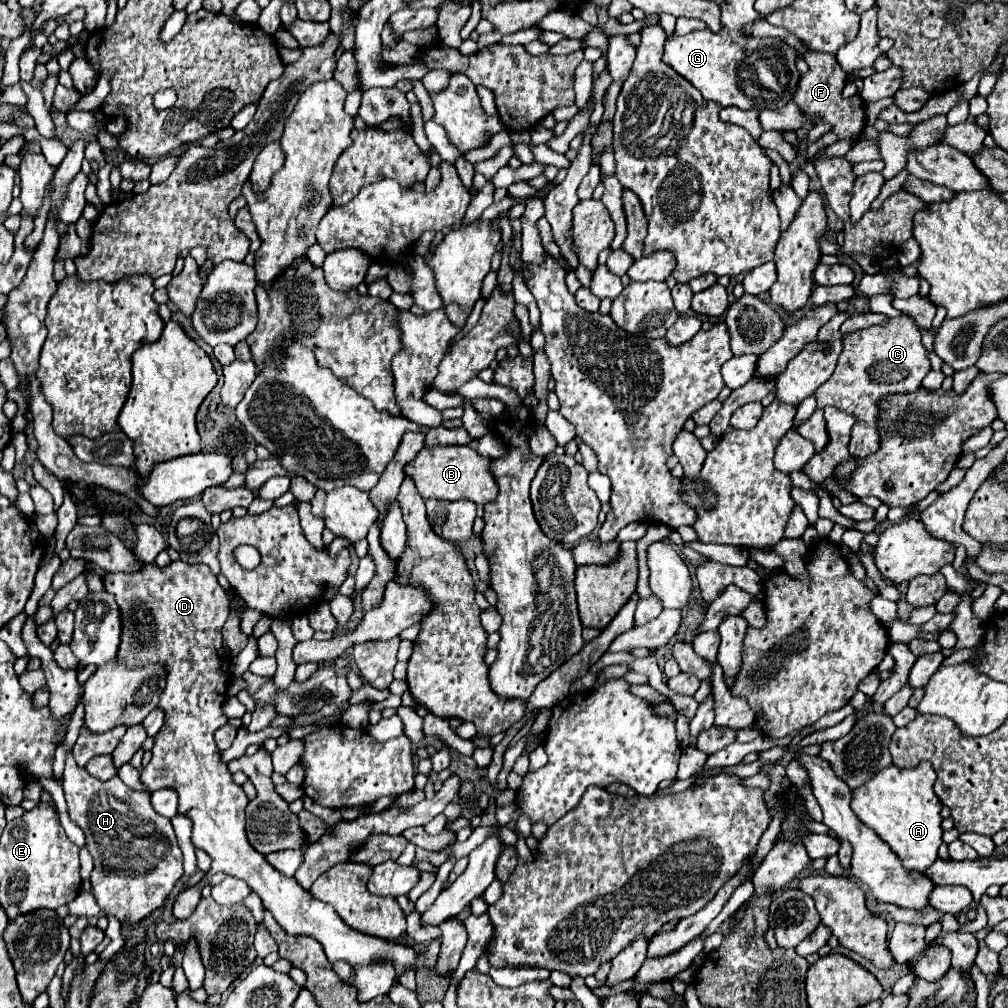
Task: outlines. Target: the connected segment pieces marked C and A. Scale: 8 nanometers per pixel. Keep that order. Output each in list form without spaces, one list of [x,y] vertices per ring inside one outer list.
[[[889,318],[883,324],[863,328],[859,332],[843,336],[843,352],[839,356],[837,368],[831,378],[815,392],[817,408],[835,406],[857,418],[853,426],[849,452],[857,458],[865,458],[879,450],[877,434],[877,402],[887,394],[915,392],[921,388],[921,380],[929,372],[931,364],[927,350],[921,344],[921,334],[917,326],[907,318]]]
[[[921,762],[915,768],[901,770],[897,766],[883,768],[867,784],[851,790],[851,808],[863,824],[889,844],[889,848],[901,858],[907,870],[923,872],[937,860],[941,846],[941,804],[933,792],[935,770],[929,762]]]

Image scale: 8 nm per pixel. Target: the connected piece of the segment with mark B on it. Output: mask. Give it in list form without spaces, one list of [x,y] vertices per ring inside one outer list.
[[[439,446],[439,448],[423,448],[415,460],[411,460],[405,468],[405,476],[411,478],[423,496],[423,500],[429,498],[441,498],[441,500],[471,500],[479,506],[485,506],[487,502],[493,502],[499,488],[495,484],[495,478],[489,474],[489,458],[481,458],[471,446]]]

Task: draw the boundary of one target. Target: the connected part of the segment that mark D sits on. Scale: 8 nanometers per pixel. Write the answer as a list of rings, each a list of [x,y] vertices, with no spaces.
[[[181,560],[163,568],[141,564],[141,570],[133,574],[105,574],[103,586],[115,596],[123,616],[123,636],[115,660],[125,662],[129,668],[163,664],[167,672],[167,684],[157,704],[157,708],[165,712],[165,722],[155,734],[151,760],[143,768],[141,780],[151,790],[171,788],[177,792],[177,812],[193,822],[191,840],[195,848],[205,850],[213,860],[205,880],[177,894],[173,916],[189,918],[201,898],[201,888],[209,884],[213,874],[225,872],[245,880],[287,934],[315,938],[323,946],[329,962],[343,960],[351,966],[365,966],[391,960],[397,974],[413,968],[417,954],[411,946],[351,930],[335,914],[331,904],[315,900],[295,878],[275,872],[265,856],[247,844],[245,806],[249,800],[243,788],[233,782],[231,772],[227,770],[227,764],[221,762],[221,752],[213,742],[215,730],[229,720],[223,712],[223,702],[231,676],[229,656],[221,642],[221,628],[229,616],[229,594],[219,586],[211,570],[205,564],[185,564]]]

